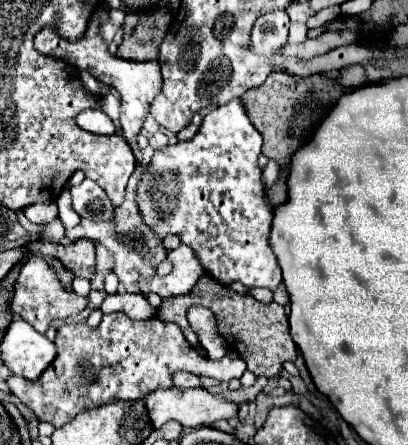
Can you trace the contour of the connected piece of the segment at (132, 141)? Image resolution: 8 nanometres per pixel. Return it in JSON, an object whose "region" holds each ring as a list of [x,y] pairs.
{"region":[[[97,16],[91,18],[91,26],[87,26],[87,32],[77,42],[63,40],[61,36],[55,36],[55,32],[51,32],[51,28],[45,28],[45,32],[39,32],[39,36],[35,36],[35,48],[45,56],[53,56],[53,58],[69,62],[79,70],[89,70],[93,76],[99,76],[99,80],[103,80],[103,84],[113,86],[121,94],[121,116],[119,116],[121,132],[127,140],[127,144],[131,146],[137,162],[141,162],[141,148],[137,146],[137,134],[141,132],[141,124],[143,124],[145,116],[149,114],[151,100],[161,90],[159,62],[157,60],[133,62],[133,60],[123,60],[123,58],[109,54],[109,48],[105,46],[105,42],[99,36]]]}

